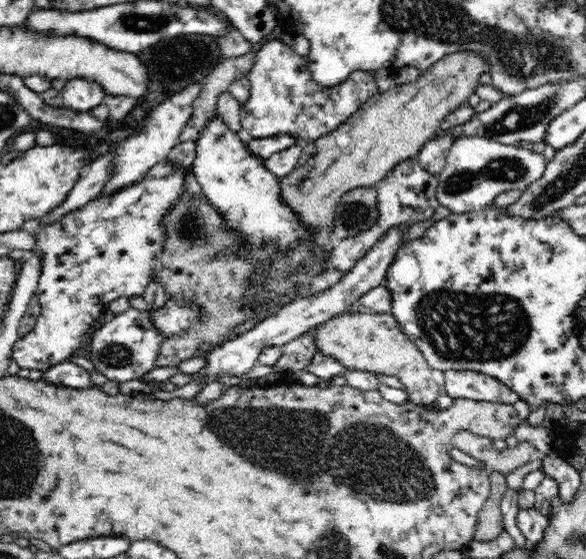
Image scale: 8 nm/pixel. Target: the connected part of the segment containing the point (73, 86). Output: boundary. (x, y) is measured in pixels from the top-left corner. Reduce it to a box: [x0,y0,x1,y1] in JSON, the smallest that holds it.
[61,78,106,112]

